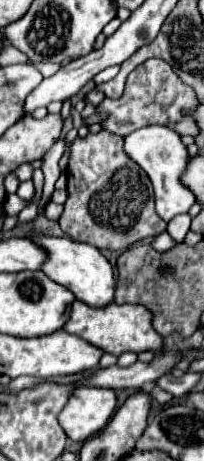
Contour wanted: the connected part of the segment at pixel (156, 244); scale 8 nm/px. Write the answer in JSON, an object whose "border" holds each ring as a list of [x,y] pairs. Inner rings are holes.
{"border":[[[161,233],[161,235],[157,235],[157,237],[151,239],[151,247],[155,251],[169,251],[173,245],[175,245],[175,241],[171,239],[169,233]]]}

